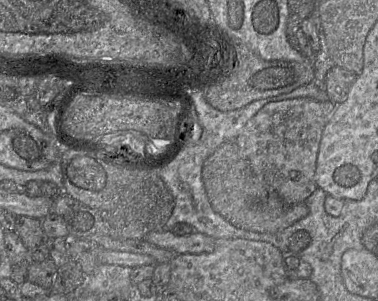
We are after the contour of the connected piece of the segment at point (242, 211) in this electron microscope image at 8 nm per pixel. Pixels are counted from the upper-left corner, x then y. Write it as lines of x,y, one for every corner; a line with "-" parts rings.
236,139
229,140
207,158
203,165
202,179
215,212
240,229
277,233
309,213
304,202
288,205
276,194
268,194
264,183
254,176
249,163
241,155

